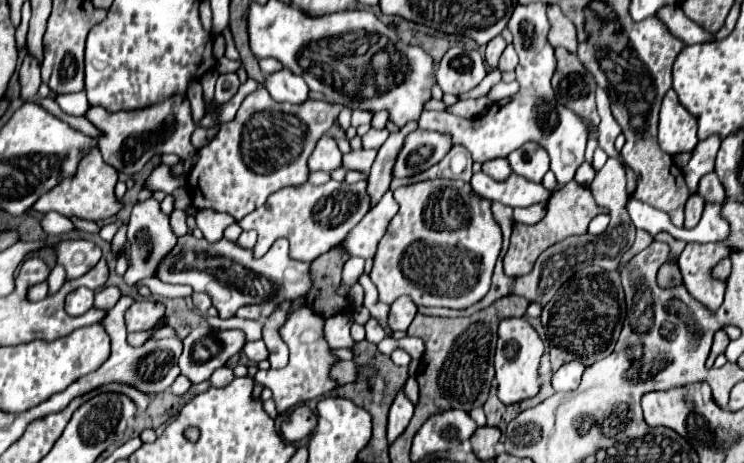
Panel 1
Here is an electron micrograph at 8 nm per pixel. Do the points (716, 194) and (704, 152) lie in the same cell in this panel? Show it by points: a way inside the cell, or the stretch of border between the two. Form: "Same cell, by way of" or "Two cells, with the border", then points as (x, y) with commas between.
Two cells, with the border (699, 193), (700, 180), (707, 173), (711, 173), (711, 171), (715, 170)

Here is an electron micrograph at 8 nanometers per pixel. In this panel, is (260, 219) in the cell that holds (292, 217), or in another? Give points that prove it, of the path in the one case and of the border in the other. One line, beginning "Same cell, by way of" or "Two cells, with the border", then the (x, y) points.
Same cell, by way of (274, 223)

